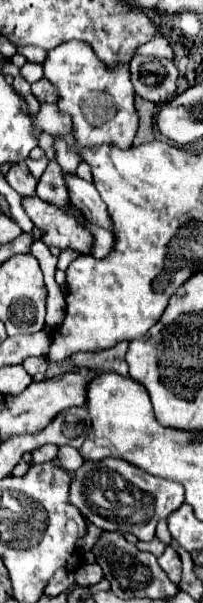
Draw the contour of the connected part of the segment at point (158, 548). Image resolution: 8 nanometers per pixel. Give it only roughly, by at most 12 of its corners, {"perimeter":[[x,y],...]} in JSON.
{"perimeter":[[155,537],[149,543],[137,541],[139,551],[151,552],[159,557],[165,545]]}

